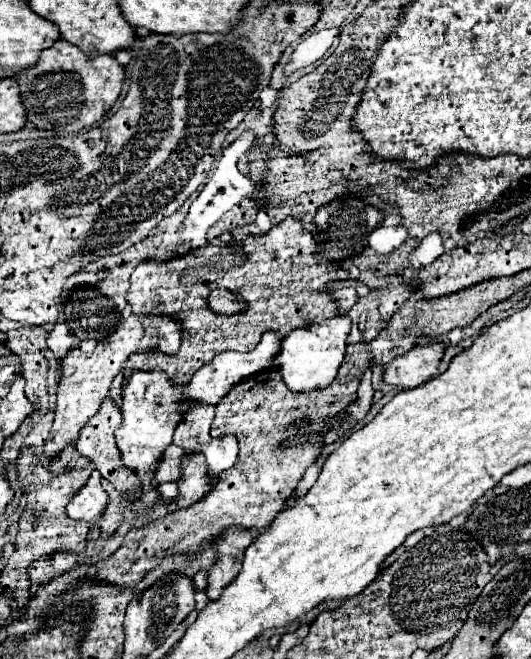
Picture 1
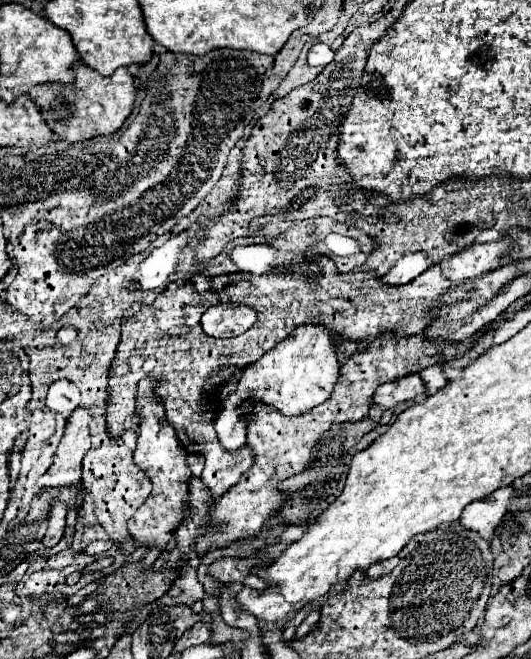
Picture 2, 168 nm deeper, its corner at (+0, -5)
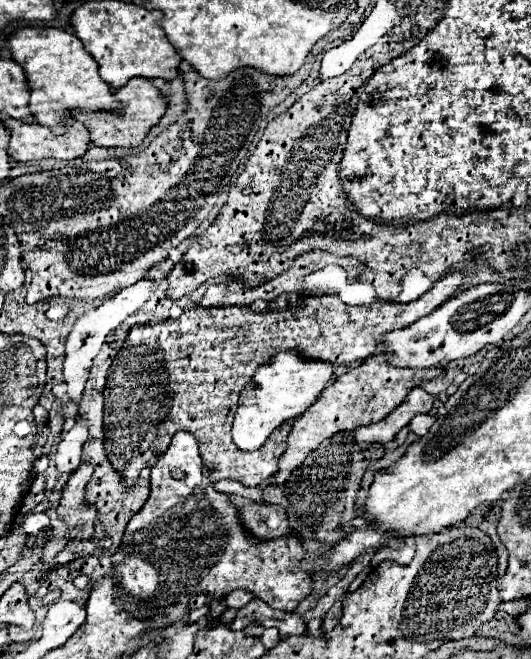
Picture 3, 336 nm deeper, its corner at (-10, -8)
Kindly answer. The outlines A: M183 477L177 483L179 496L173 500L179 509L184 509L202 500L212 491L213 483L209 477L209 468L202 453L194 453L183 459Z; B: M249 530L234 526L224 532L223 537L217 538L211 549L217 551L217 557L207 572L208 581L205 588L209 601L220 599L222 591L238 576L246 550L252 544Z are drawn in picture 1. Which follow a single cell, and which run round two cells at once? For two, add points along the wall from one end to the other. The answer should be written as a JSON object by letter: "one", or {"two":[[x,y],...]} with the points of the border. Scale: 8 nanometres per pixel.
{"A":"one","B":"one"}

